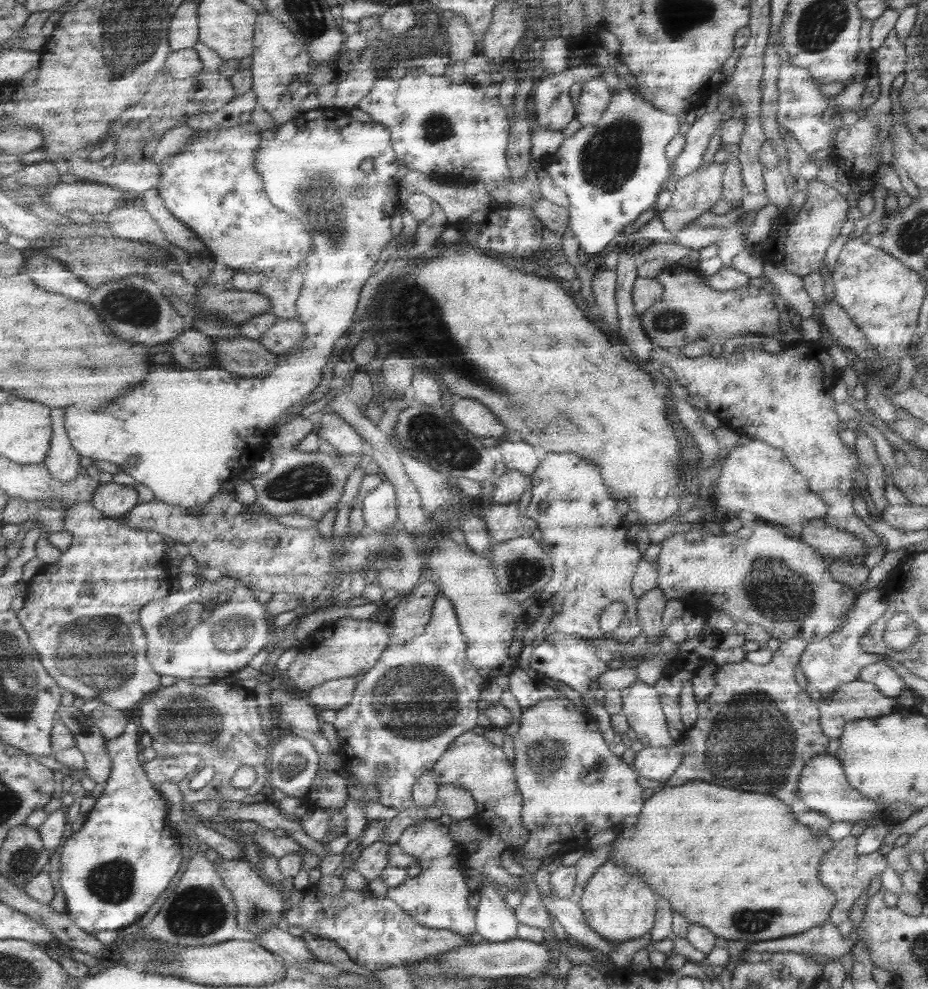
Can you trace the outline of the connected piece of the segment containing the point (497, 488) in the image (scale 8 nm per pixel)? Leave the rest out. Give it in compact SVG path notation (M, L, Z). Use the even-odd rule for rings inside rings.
M516 470L506 471L495 479L492 503L493 505L517 503L522 494L530 490L532 485L532 476Z

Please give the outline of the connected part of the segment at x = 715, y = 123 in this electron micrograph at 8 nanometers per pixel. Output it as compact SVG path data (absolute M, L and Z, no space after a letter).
M717 110L712 113L704 113L692 122L685 134L686 143L682 152L672 160L674 175L678 179L688 177L703 164L708 143L712 135L719 131L718 128L720 128L724 119L725 117Z

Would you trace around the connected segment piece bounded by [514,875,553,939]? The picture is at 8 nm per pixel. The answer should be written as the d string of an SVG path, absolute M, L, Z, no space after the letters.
M523 875L523 877L527 891L523 895L520 905L514 909L516 918L520 925L545 931L551 939L553 928L550 923L549 912L546 912L541 900L542 893L536 887L533 875Z

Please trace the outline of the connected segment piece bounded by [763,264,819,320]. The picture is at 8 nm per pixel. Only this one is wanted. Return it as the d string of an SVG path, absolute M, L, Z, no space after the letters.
M765 264L763 276L771 282L776 292L785 300L785 303L796 310L802 320L817 317L819 307L813 303L803 287L803 277L796 276L778 264Z

